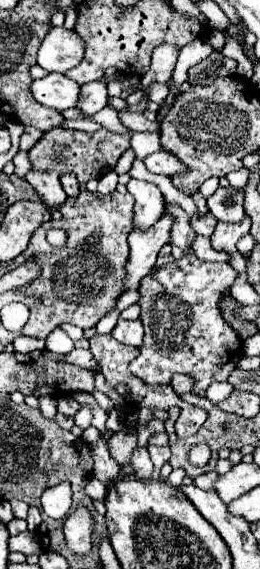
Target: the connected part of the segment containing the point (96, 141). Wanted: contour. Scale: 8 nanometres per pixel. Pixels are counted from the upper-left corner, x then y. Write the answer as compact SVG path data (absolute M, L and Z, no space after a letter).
M54 127L30 149L30 163L34 169L54 169L58 173L74 173L80 183L86 183L90 179L100 179L108 171L114 169L120 155L130 149L130 137L128 135L116 135L108 129L100 129L96 133L84 133L78 129L60 129Z

